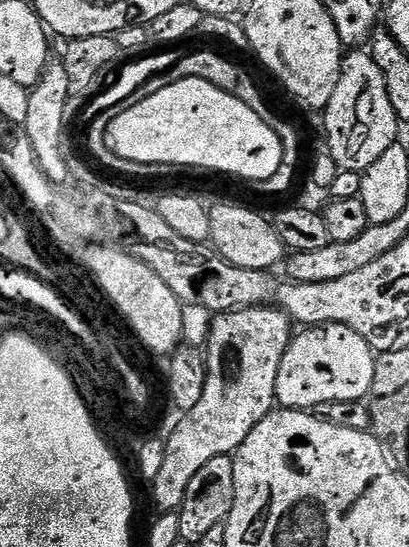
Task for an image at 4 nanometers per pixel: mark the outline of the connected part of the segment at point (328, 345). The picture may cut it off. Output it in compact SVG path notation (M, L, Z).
M314 325L299 332L286 347L282 367L278 367L279 408L312 411L322 403L362 401L371 394L377 354L358 331L350 331L345 325Z

